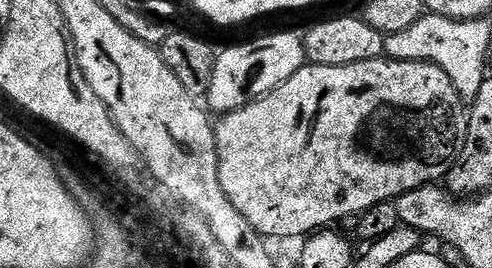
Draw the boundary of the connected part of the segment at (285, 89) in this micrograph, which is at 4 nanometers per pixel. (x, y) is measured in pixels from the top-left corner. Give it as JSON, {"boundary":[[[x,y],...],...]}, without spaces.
{"boundary":[[[384,56],[373,60],[361,60],[361,64],[340,66],[305,64],[273,92],[218,119],[219,122],[215,126],[215,143],[221,188],[225,196],[229,196],[233,208],[237,208],[237,212],[241,212],[241,216],[245,216],[245,220],[249,220],[249,224],[253,224],[255,231],[262,234],[264,239],[299,237],[302,239],[330,227],[335,224],[331,222],[339,222],[350,214],[362,216],[369,208],[400,198],[413,188],[430,186],[446,179],[447,173],[458,163],[459,155],[463,153],[463,145],[467,139],[468,113],[468,107],[453,88],[449,76],[445,76],[445,72],[441,72],[441,68],[437,68],[432,62],[397,62]]]}

